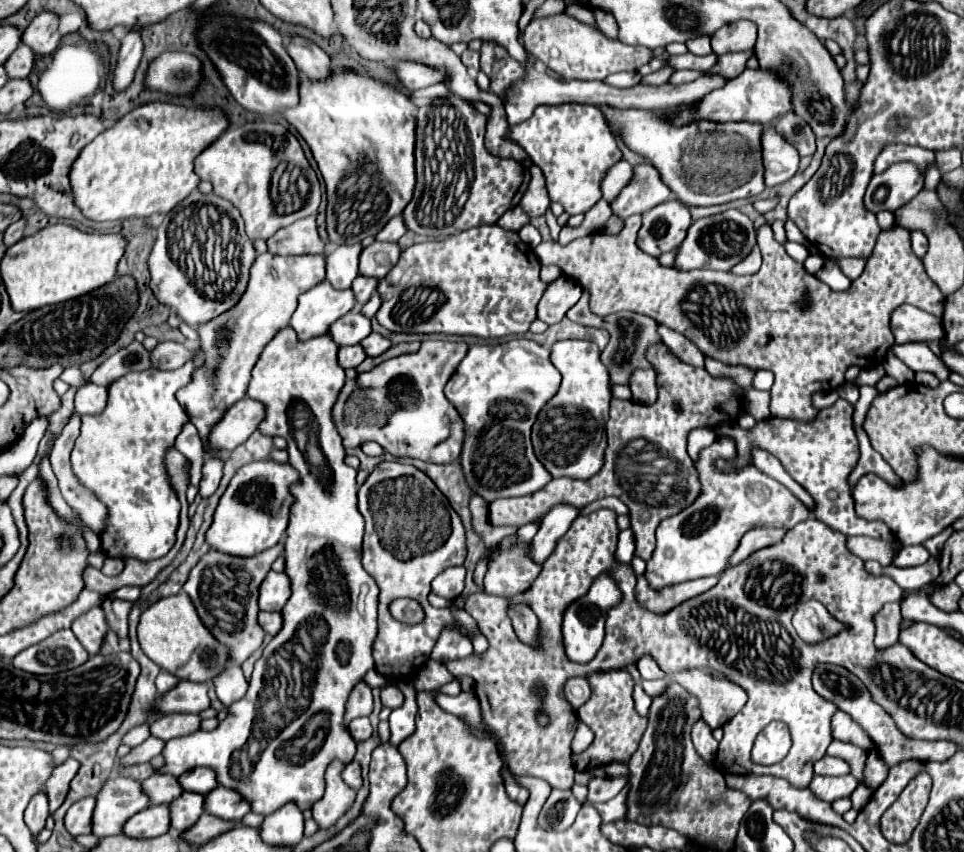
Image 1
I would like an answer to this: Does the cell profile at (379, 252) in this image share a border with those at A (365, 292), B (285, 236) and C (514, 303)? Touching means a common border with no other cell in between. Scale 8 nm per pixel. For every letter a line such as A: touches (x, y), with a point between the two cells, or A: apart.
A: touches (369, 276)
B: apart
C: touches (392, 267)

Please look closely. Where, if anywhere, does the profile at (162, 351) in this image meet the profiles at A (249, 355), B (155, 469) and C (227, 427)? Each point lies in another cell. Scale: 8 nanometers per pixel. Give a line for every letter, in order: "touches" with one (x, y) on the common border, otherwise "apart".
A: touches (201, 349)
B: touches (171, 369)
C: apart

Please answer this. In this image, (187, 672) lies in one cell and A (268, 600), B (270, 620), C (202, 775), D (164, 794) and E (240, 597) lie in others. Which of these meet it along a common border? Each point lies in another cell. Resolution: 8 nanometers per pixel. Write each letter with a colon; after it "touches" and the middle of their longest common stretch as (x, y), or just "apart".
A: apart
B: apart
C: apart
D: apart
E: touches (206, 626)

